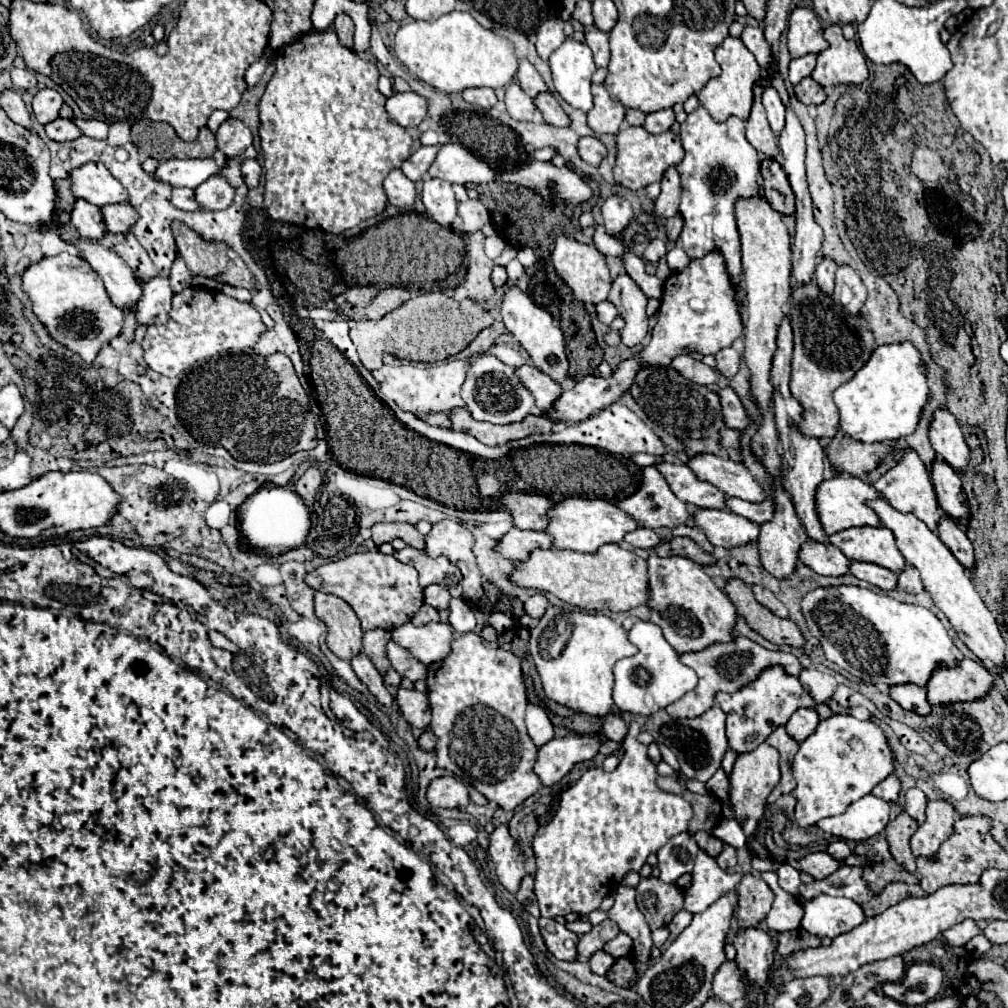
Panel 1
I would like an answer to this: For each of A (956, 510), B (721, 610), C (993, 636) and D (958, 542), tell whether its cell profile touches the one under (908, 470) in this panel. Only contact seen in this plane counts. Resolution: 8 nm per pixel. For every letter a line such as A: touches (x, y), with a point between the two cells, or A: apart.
A: touches (935, 493)
B: apart
C: touches (908, 512)
D: touches (937, 522)

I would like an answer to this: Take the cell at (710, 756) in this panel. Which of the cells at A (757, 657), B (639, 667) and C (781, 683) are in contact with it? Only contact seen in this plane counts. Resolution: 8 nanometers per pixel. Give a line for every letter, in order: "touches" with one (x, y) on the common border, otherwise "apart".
A: touches (687, 718)
B: touches (655, 712)
C: touches (725, 724)

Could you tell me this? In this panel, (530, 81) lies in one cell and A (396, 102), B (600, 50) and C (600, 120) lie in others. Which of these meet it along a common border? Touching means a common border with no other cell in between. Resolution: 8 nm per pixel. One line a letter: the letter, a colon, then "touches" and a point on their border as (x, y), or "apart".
A: apart
B: apart
C: apart

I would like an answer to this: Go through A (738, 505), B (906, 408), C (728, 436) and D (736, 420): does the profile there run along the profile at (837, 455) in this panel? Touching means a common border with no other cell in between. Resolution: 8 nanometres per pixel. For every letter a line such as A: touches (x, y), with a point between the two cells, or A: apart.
A: apart
B: touches (861, 441)
C: apart
D: apart

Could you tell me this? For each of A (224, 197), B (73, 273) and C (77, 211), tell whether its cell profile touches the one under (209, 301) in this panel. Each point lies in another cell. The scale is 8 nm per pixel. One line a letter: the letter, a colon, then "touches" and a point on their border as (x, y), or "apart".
A: apart
B: apart
C: apart

